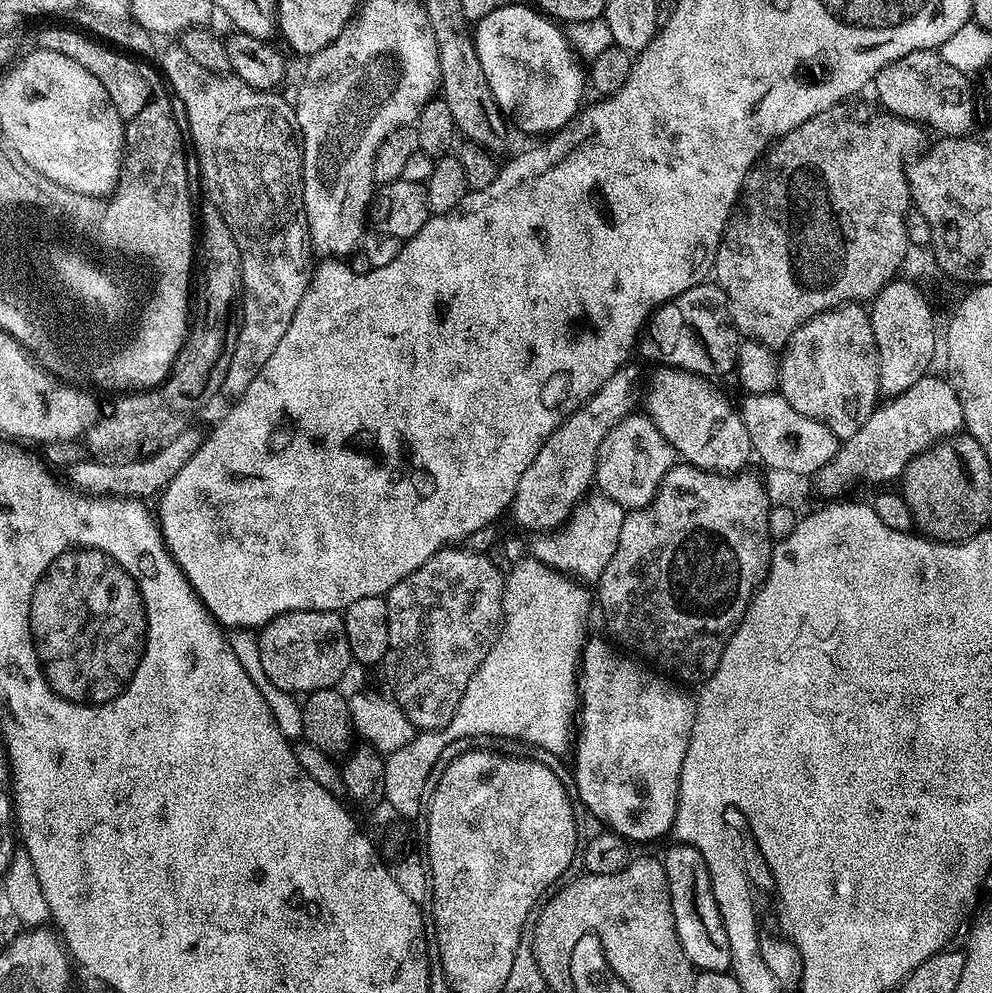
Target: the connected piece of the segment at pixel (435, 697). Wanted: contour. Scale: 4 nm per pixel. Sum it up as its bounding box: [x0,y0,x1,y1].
[382,546,505,732]

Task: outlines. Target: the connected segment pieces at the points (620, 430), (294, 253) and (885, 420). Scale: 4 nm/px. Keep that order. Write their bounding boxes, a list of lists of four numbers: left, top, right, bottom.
[[595,415,662,510],[158,46,314,398],[815,375,965,488]]

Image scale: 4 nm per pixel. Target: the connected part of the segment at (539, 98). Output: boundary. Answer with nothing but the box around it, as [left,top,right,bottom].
[474,3,586,138]

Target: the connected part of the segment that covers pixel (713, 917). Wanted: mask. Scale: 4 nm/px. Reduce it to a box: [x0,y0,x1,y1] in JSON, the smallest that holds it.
[662,843,732,972]

